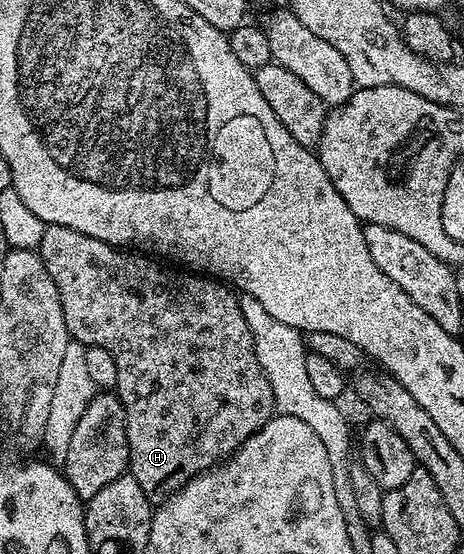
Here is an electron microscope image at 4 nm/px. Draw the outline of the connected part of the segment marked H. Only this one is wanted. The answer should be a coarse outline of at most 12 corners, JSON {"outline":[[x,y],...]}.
{"outline":[[48,225],[154,505],[276,411],[231,286]]}

